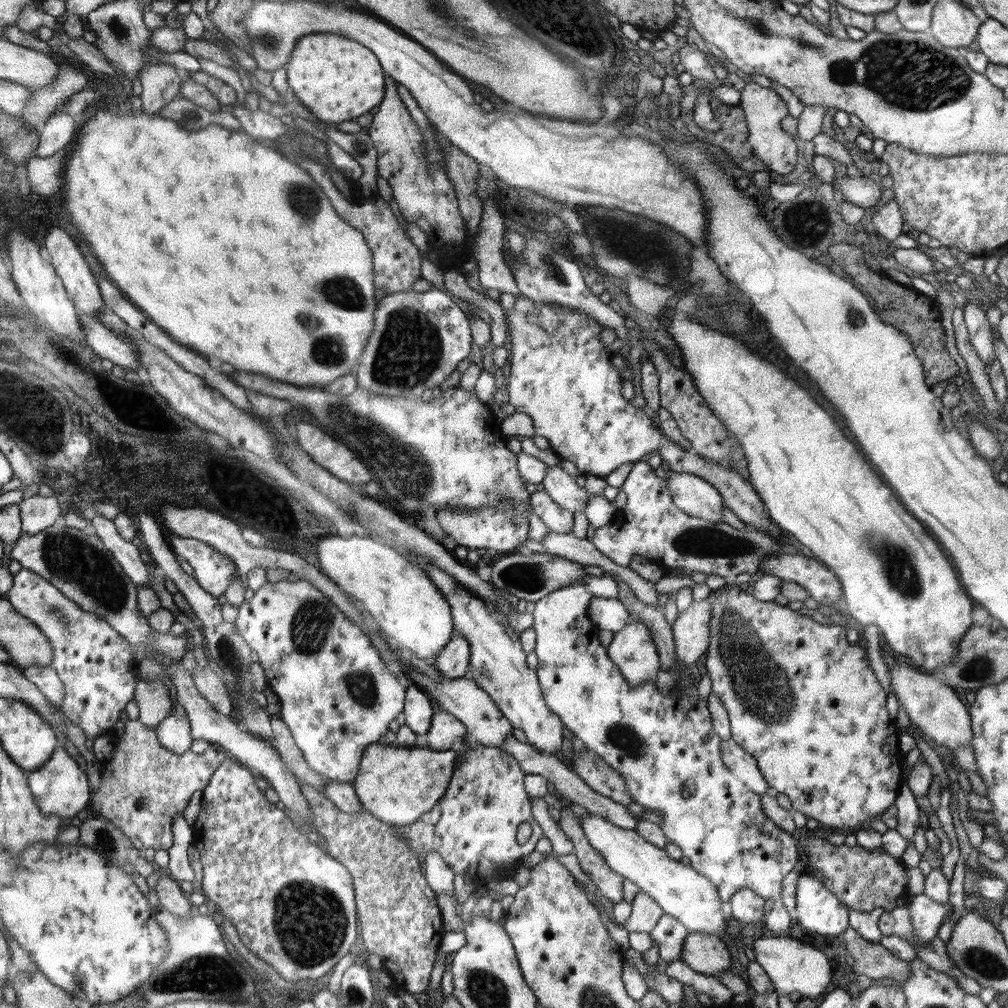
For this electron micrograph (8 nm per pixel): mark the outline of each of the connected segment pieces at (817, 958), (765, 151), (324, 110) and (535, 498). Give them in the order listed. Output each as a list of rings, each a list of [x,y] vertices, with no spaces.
[[[760,938],[753,946],[756,954],[756,963],[762,966],[770,981],[774,983],[775,991],[780,995],[789,995],[792,992],[808,998],[817,998],[826,990],[832,977],[832,968],[828,956],[814,946],[803,944],[794,938]]]
[[[753,81],[741,91],[740,100],[738,105],[745,112],[749,128],[748,143],[756,156],[772,172],[779,175],[790,174],[797,164],[797,143],[780,127],[780,120],[789,115],[784,99],[774,89],[763,88]]]
[[[320,32],[300,38],[294,52],[292,52],[290,62],[284,67],[288,73],[289,88],[300,98],[300,102],[314,114],[317,120],[340,123],[356,120],[382,102],[385,95],[385,73],[380,66],[378,58],[368,48],[364,48],[362,44],[358,44],[358,42],[345,36]]]
[[[546,491],[534,492],[531,495],[531,505],[548,530],[562,534],[572,533],[573,513],[556,504]]]

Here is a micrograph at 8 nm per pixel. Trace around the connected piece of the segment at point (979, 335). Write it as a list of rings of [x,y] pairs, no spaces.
[[[968,303],[963,307],[963,315],[968,329],[969,341],[974,350],[988,368],[989,364],[996,359],[993,342],[1000,337],[997,330],[993,330],[988,322],[987,313],[980,309],[978,304]]]

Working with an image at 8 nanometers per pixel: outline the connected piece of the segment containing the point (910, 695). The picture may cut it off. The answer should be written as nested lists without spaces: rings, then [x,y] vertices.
[[[912,664],[895,665],[889,672],[892,682],[889,694],[893,694],[896,701],[904,706],[913,726],[918,726],[924,735],[928,735],[936,744],[947,746],[953,751],[959,746],[972,746],[973,732],[969,707],[966,708],[960,701],[952,687],[935,673],[920,673]]]

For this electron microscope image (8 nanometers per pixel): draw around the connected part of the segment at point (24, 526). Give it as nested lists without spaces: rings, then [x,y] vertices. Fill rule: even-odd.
[[[32,496],[22,500],[20,507],[21,532],[36,535],[52,526],[62,517],[62,508],[56,496]]]

